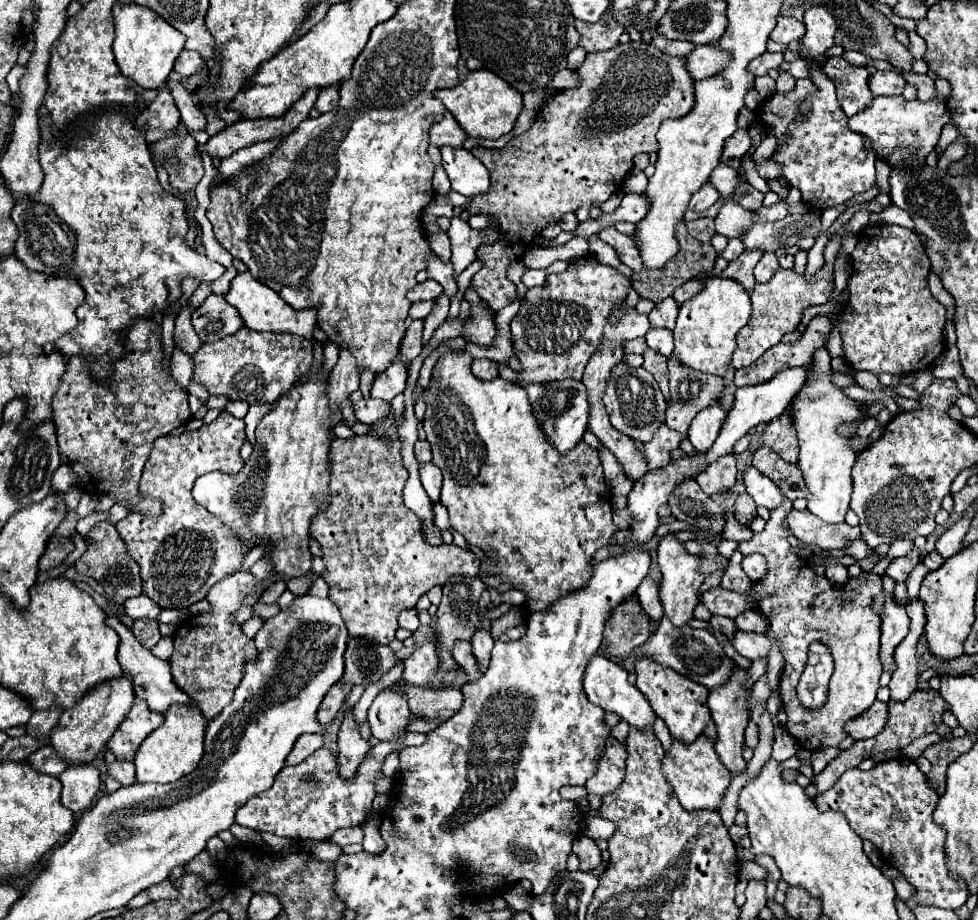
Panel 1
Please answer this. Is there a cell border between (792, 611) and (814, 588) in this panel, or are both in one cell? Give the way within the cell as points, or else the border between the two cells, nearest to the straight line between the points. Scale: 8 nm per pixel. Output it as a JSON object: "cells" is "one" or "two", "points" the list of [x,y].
{"cells":"one","points":[[793,599]]}

